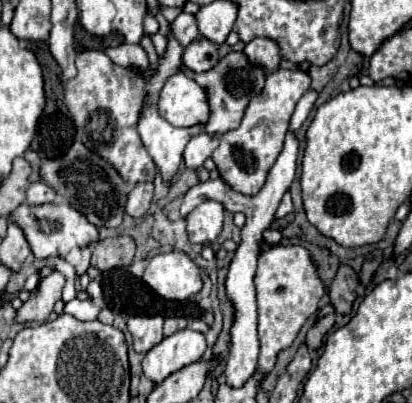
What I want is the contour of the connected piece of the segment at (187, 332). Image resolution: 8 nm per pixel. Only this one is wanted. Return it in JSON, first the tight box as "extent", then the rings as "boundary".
{"extent":[143,327,205,383],"boundary":[[[185,327],[179,333],[165,337],[145,355],[143,373],[151,381],[161,383],[171,373],[199,361],[203,353],[205,353],[205,337],[199,331]]]}

